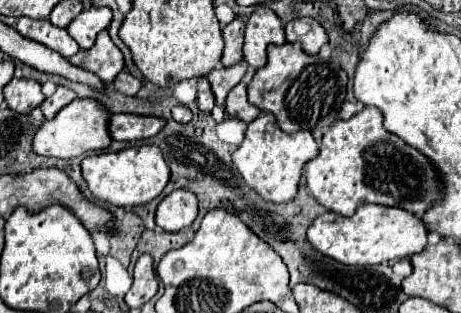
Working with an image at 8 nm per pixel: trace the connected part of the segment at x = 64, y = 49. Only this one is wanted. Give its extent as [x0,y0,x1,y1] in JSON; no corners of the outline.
[16,17,80,59]

